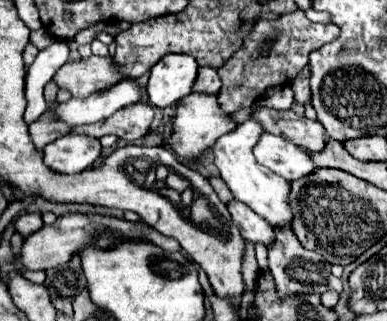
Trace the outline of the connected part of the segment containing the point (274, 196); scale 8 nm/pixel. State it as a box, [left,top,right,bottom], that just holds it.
[212,120,292,226]

